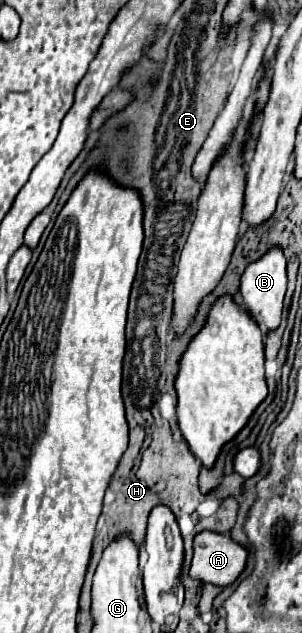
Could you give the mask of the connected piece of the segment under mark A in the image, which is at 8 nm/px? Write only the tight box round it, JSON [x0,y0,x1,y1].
[189,532,247,586]

